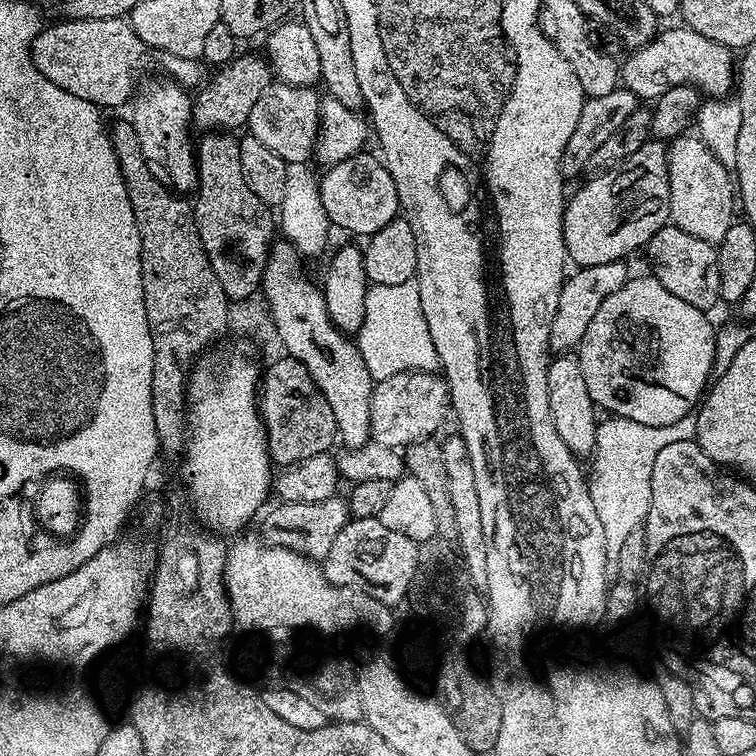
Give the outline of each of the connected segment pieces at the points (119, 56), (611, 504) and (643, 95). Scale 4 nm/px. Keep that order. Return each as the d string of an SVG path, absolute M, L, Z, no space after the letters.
M88 18L86 20L61 19L60 24L43 27L32 43L32 64L54 86L62 86L74 98L86 98L86 102L101 110L120 108L133 99L137 91L136 79L148 64L150 49L134 34L127 19Z
M695 415L683 416L670 426L647 426L633 419L607 417L597 425L595 446L592 451L594 464L588 481L591 501L602 522L606 535L606 574L610 580L619 577L620 549L627 536L637 531L644 523L650 506L650 475L658 453L671 443L695 439L697 420Z
M679 26L668 28L659 33L650 43L635 49L628 61L623 61L620 79L623 87L632 91L644 102L654 102L666 90L674 86L689 84L691 88L699 88L708 98L724 98L733 91L738 72L734 67L733 49L722 46L713 40L707 40L693 28Z

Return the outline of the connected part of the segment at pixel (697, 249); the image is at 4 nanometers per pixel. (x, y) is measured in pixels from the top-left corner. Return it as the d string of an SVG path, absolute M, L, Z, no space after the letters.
M667 223L664 228L647 242L646 252L652 263L651 275L655 276L674 298L682 298L682 302L690 302L690 306L711 310L720 300L720 271L717 245L702 242L702 238L694 238L694 234L686 234L677 224Z

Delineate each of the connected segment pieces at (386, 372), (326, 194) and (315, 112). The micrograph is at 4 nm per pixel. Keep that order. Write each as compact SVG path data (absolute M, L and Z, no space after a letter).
M414 278L398 282L398 286L373 284L369 287L362 326L354 341L360 349L362 361L365 362L373 381L394 378L394 374L403 372L436 372L440 367L438 350L434 346L434 338L430 338L430 329L427 328L426 318L422 314L422 298L418 294L418 282Z
M361 150L357 156L346 158L331 165L328 172L319 177L320 201L329 225L337 224L344 232L353 232L356 236L367 238L401 215L398 186L384 164L383 159L367 156Z
M273 82L262 90L258 102L254 102L254 110L250 110L247 131L262 146L274 150L278 158L287 164L308 164L313 159L314 149L321 131L320 106L322 96L315 87L295 88L292 84Z

